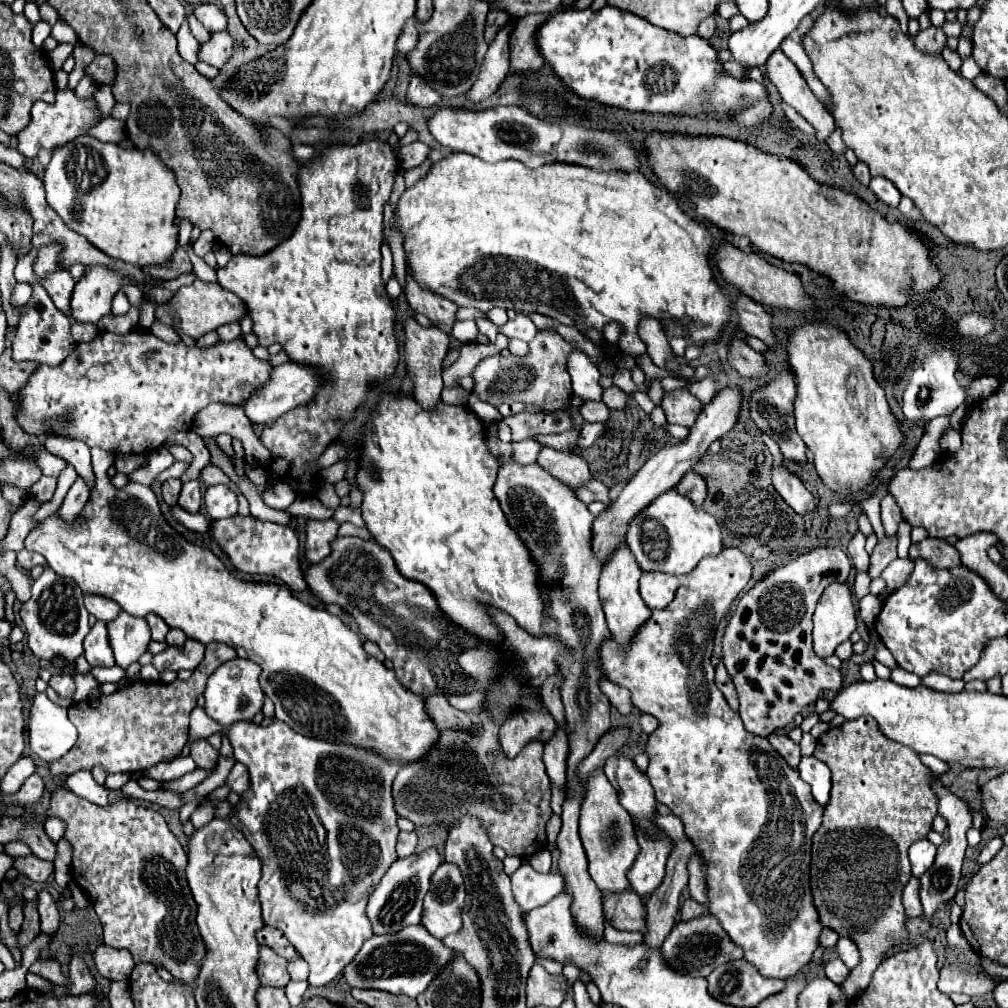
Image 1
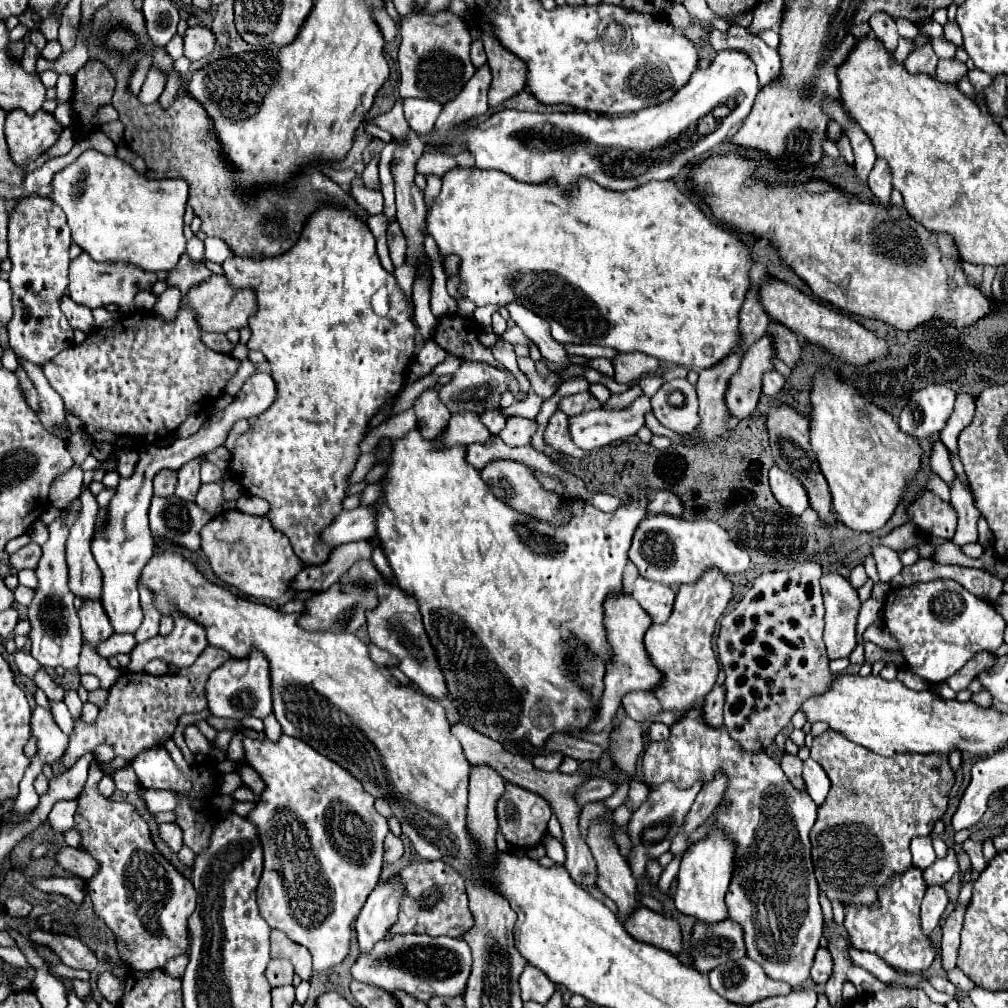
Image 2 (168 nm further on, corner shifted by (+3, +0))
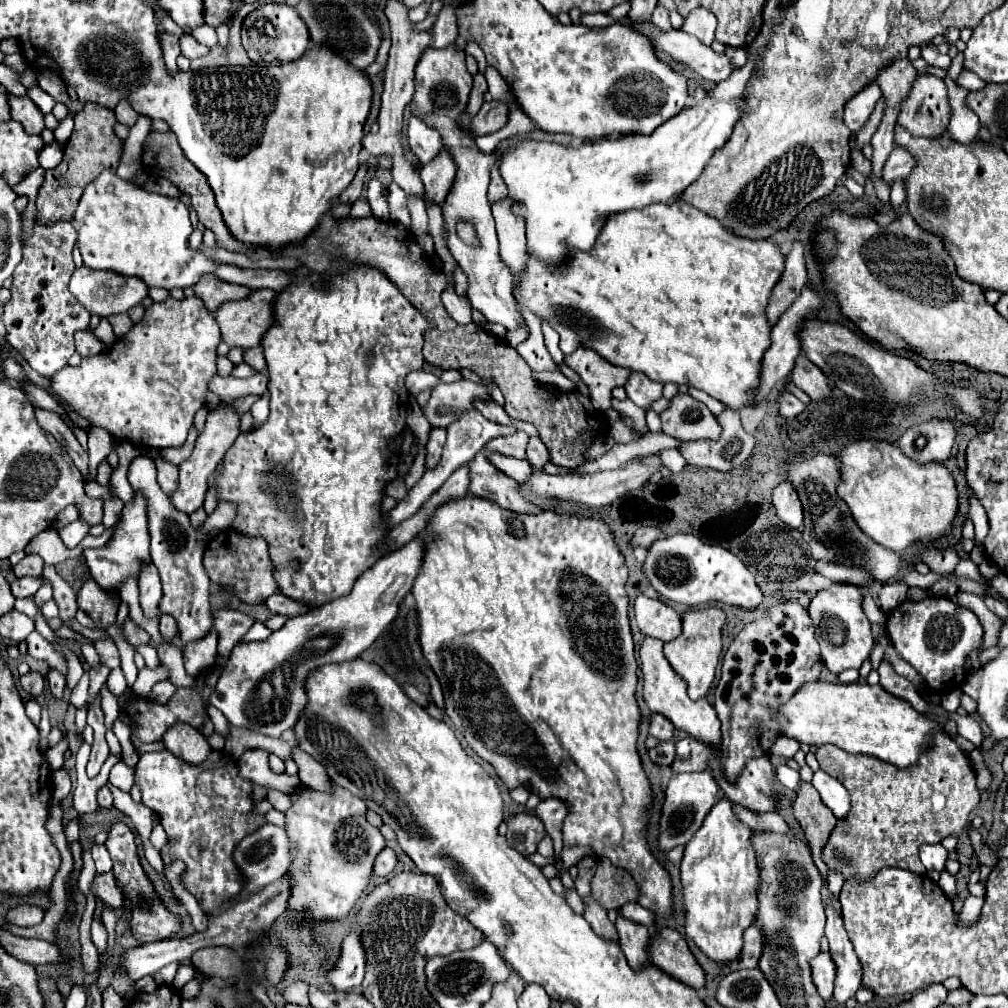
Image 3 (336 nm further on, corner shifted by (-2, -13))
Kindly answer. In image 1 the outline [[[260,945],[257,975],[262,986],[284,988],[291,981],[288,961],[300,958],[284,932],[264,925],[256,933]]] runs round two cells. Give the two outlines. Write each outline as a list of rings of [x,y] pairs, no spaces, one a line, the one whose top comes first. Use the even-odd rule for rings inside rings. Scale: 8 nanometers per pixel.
[[[264,925],[256,933],[256,937],[259,945],[268,946],[278,956],[286,958],[287,961],[300,958],[293,944],[289,942],[287,936],[284,936],[284,932],[280,932],[278,928]]]
[[[260,945],[257,975],[262,986],[284,988],[291,981],[287,959],[278,956],[268,946]]]

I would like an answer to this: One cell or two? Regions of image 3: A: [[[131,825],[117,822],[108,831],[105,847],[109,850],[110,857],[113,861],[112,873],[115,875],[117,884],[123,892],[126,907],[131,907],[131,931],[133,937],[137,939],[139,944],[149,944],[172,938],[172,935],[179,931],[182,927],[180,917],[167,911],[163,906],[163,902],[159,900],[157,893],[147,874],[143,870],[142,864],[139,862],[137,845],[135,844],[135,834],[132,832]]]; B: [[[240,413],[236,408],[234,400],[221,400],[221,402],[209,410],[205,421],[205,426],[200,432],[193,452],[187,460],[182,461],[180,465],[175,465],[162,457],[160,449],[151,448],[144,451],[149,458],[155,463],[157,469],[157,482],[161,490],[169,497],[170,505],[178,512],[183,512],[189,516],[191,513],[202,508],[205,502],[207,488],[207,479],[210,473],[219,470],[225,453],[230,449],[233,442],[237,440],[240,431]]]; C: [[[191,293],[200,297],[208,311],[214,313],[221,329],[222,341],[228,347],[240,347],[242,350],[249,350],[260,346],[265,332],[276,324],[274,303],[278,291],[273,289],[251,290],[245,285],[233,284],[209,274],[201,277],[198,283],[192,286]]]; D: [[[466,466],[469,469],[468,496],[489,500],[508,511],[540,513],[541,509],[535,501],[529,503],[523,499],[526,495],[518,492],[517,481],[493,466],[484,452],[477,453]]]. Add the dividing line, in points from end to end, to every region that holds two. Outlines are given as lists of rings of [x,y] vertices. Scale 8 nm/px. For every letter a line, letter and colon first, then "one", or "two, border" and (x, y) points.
A: one
B: two, border (178, 465), (177, 486), (167, 495)
C: two, border (252, 290), (244, 299), (228, 301), (214, 313)
D: one

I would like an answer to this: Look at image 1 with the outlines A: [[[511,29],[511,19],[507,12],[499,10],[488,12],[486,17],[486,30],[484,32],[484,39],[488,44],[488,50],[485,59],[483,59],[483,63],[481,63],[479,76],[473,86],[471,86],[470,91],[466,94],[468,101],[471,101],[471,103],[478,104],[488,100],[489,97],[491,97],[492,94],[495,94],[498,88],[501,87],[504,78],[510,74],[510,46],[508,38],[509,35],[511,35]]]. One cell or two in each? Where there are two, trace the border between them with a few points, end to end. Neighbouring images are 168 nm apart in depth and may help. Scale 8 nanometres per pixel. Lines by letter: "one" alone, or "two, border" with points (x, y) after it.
A: two, border (510, 22), (494, 36), (492, 42), (488, 45)

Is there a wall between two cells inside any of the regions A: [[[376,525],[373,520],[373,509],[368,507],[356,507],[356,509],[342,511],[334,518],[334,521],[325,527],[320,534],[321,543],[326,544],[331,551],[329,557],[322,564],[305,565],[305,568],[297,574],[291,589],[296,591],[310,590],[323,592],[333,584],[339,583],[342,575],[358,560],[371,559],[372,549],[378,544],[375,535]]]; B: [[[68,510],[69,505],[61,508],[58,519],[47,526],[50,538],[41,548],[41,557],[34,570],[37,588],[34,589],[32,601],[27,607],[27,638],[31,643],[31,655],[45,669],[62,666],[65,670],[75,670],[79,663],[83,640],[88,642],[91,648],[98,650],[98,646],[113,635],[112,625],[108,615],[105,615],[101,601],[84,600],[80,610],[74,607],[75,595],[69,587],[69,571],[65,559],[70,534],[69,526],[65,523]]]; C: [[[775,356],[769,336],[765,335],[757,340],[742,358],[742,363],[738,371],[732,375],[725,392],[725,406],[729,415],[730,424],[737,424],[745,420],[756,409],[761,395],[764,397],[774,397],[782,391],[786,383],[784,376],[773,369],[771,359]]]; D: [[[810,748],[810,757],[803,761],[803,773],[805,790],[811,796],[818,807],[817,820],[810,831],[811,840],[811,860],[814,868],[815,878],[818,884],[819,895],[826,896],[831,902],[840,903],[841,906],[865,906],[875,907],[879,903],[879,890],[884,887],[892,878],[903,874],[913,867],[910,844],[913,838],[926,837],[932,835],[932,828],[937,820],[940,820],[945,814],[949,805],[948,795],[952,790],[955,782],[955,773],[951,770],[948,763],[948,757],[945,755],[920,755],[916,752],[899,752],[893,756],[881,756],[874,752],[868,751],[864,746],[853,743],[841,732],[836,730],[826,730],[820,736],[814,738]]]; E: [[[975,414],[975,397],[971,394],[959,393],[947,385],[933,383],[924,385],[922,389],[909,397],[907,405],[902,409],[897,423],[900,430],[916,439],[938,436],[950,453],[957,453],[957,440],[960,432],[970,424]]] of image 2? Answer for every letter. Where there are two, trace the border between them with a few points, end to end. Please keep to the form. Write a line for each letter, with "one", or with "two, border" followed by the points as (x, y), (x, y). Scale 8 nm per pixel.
A: two, border (374, 539), (367, 538), (349, 541), (331, 549)
B: two, border (79, 610), (78, 618), (83, 639)
C: two, border (772, 369), (769, 368), (760, 377), (761, 394)
D: two, border (810, 757), (823, 769), (830, 783), (821, 806)
E: two, border (958, 394), (955, 397), (951, 413), (938, 432), (938, 435)

